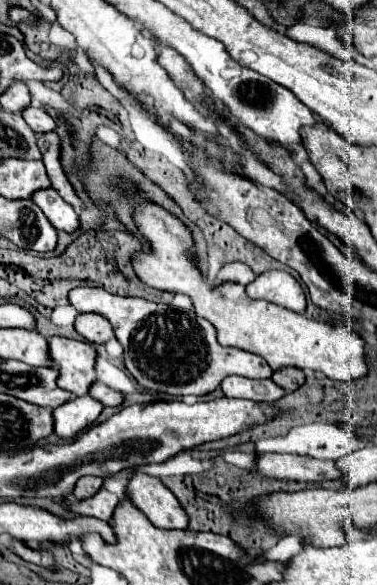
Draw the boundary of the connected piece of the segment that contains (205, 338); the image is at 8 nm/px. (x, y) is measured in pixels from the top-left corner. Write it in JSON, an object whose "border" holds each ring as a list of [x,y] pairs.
{"border":[[[74,288],[70,292],[70,304],[78,312],[94,312],[108,318],[118,342],[124,346],[126,368],[142,388],[164,392],[170,396],[204,396],[218,388],[218,384],[232,374],[246,378],[270,378],[272,368],[264,358],[240,352],[236,348],[224,348],[216,340],[216,330],[208,320],[196,316],[192,310],[174,310],[166,304],[148,302],[144,298],[114,296],[102,288]]]}

